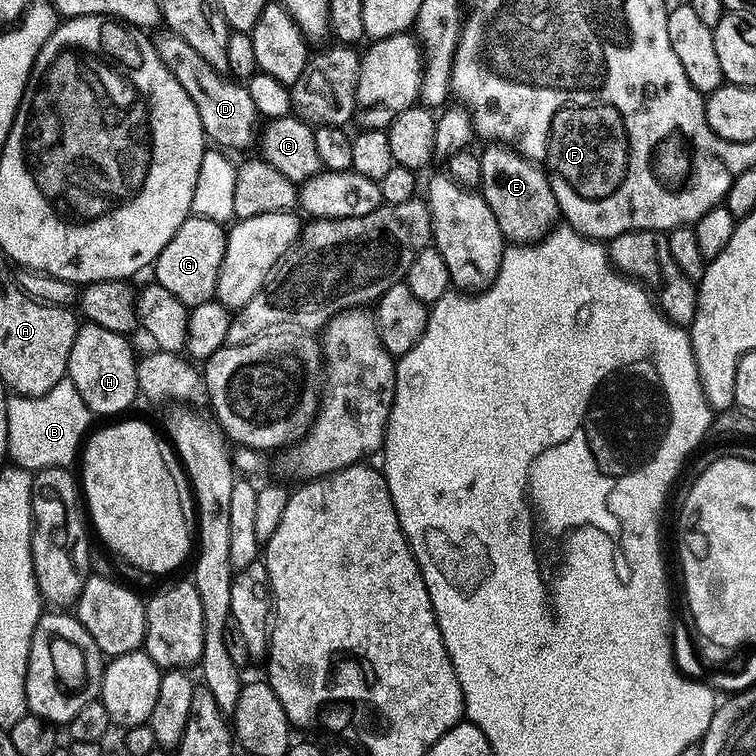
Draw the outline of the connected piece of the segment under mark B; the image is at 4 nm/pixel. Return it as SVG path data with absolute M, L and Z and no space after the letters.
M67 376L44 395L11 395L7 402L9 459L17 467L27 468L31 472L37 472L41 468L69 467L75 454L77 457L79 453L90 419L92 413Z

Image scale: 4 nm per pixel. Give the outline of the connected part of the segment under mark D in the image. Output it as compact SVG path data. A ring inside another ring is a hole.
M160 26L151 33L150 39L158 58L162 58L162 66L182 82L182 90L190 94L190 102L198 110L200 124L204 128L204 135L213 145L221 149L248 148L254 144L254 128L252 126L258 121L258 113L247 87L235 79L227 78L219 72L214 71L210 62L186 42L176 32L167 26ZM228 79L228 80L226 80Z

